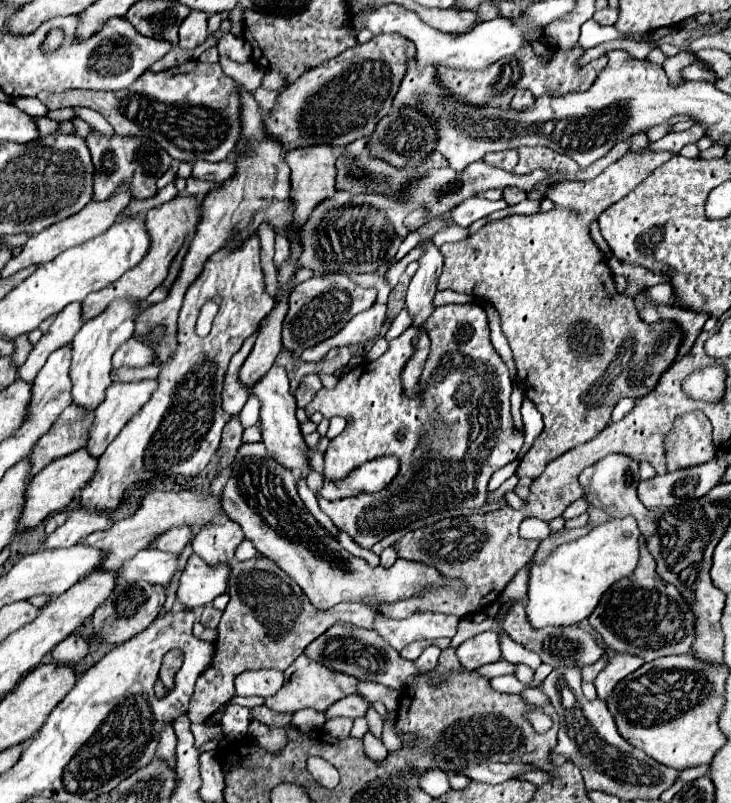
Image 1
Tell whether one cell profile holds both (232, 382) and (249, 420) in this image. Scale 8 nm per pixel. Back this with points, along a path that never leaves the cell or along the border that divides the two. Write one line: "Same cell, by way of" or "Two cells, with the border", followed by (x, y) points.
Two cells, with the border (238, 415), (242, 412), (242, 409), (245, 407), (245, 404), (248, 402), (248, 399), (250, 398), (250, 395)

